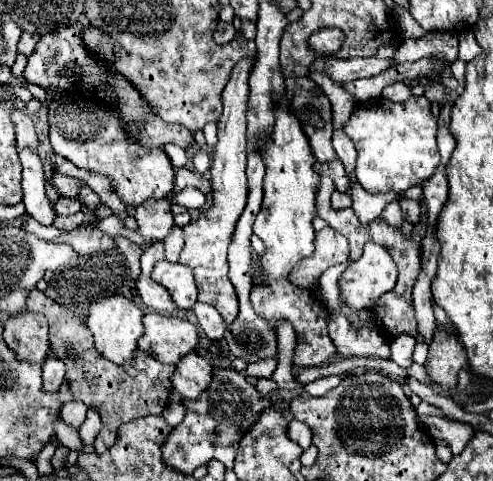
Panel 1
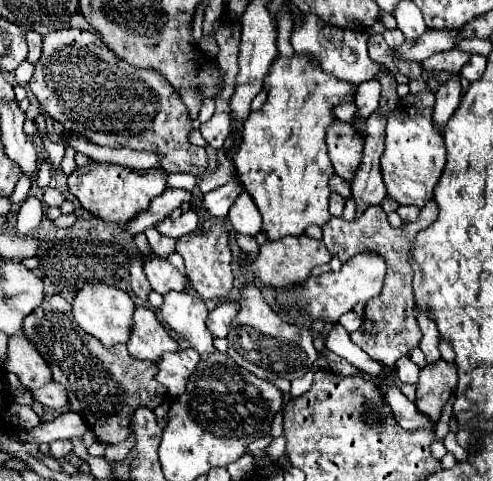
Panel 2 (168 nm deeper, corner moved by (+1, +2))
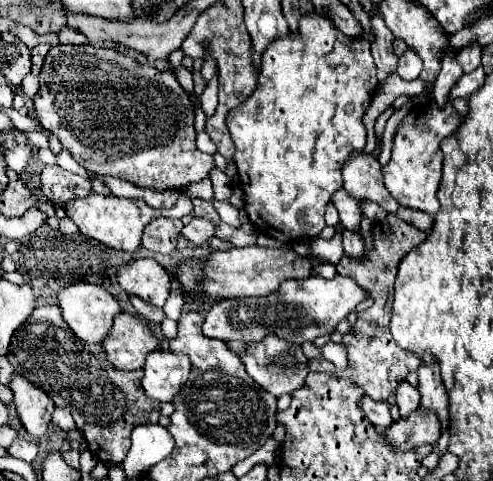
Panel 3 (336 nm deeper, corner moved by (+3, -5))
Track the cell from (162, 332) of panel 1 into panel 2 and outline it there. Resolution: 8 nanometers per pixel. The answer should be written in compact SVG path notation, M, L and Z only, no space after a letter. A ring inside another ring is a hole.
M138 305L132 317L132 333L126 347L134 359L158 361L164 353L176 351L178 343L168 335L152 309Z

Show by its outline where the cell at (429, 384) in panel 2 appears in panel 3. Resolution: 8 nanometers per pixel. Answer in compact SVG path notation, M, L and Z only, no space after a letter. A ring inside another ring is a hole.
M414 410L410 416L400 418L388 428L386 440L396 448L410 450L420 444L436 444L440 438L440 420L430 410Z

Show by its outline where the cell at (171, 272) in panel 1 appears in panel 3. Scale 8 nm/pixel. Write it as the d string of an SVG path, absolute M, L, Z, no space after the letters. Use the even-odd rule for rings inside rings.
M140 258L126 266L120 266L118 282L128 294L136 294L156 306L164 306L172 286L168 270L152 258Z

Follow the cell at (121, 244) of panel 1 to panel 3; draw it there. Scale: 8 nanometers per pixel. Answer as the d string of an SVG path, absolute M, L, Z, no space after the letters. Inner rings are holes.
M130 296L130 302L132 302L132 306L136 308L136 312L138 312L140 316L144 316L146 320L150 320L150 322L154 322L154 324L160 324L160 322L162 322L162 318L164 318L162 308L154 306L154 304L148 304L148 302L140 300L138 296Z

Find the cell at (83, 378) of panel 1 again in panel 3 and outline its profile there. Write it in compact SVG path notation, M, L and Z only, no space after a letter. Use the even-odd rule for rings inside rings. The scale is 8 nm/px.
M40 306L32 316L28 318L28 324L22 324L16 330L16 336L12 336L12 348L8 350L8 360L16 368L16 372L24 374L28 380L32 380L36 386L40 386L48 396L54 400L56 406L64 406L72 412L74 422L78 430L84 434L90 452L104 464L120 464L130 448L130 432L138 424L146 422L158 422L160 416L160 402L146 396L140 380L144 376L144 370L118 370L114 368L104 348L98 344L84 344L62 320L60 306Z

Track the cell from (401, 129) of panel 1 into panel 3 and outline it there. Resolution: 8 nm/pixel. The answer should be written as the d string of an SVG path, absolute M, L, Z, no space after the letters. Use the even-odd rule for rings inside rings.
M434 104L420 106L410 112L396 128L394 144L392 144L392 158L386 166L382 166L384 184L388 192L398 200L404 208L416 208L426 214L436 214L440 204L436 198L436 190L442 178L442 152L440 142L454 134L460 124L460 114L446 104L446 108L438 110Z

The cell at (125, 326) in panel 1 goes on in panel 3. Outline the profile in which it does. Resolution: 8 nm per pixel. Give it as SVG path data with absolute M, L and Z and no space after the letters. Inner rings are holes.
M72 284L58 292L58 300L60 300L62 316L68 322L68 326L74 330L74 334L80 340L88 344L102 344L112 330L114 318L122 312L118 300L106 288L96 284Z

